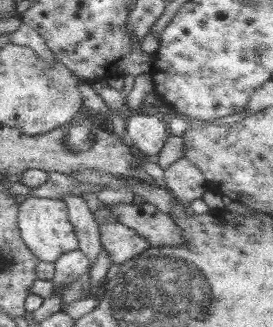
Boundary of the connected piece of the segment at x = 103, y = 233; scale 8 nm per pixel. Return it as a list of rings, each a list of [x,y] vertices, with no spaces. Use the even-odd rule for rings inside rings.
[[[120,222],[99,225],[99,233],[101,248],[104,248],[104,250],[108,252],[108,258],[110,258],[114,264],[124,264],[126,261],[138,256],[150,247],[146,238],[142,238],[142,236],[134,232],[133,229],[126,227]]]

